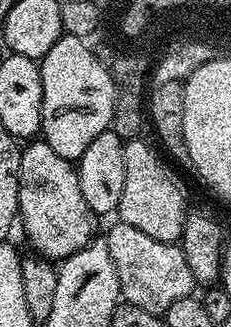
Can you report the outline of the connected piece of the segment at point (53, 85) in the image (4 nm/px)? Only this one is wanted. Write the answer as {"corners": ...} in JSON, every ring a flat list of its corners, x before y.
{"corners":[[61,35,40,61,44,101,42,102,41,138,60,157,76,161,100,137,111,130,114,121,114,78,89,51,84,39]]}

